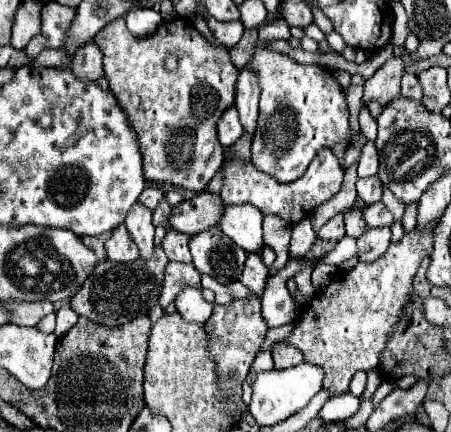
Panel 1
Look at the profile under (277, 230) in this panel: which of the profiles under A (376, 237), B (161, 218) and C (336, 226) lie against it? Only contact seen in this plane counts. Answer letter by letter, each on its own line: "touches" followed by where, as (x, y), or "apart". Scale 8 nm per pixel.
A: apart
B: apart
C: apart

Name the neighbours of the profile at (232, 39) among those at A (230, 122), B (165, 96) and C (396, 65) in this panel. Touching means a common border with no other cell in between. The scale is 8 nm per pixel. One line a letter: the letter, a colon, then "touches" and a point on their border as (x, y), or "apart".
A: apart
B: touches (220, 45)
C: apart

